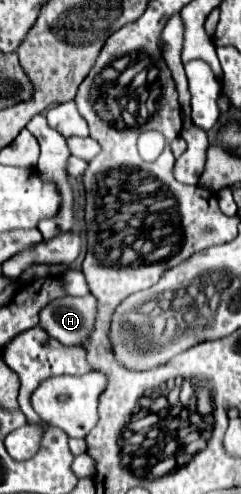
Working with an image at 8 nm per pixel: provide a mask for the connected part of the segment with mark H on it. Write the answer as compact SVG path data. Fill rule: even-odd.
M93 294L75 298L65 296L63 300L51 302L43 308L41 328L65 346L83 346L95 328L97 298Z

